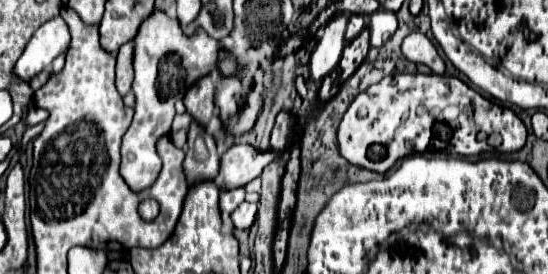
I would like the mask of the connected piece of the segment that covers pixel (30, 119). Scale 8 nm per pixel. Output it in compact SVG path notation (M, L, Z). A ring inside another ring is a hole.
M29 106L29 112L25 116L25 126L35 126L39 122L43 122L47 118L47 110L41 110L41 108L35 108L35 106Z

